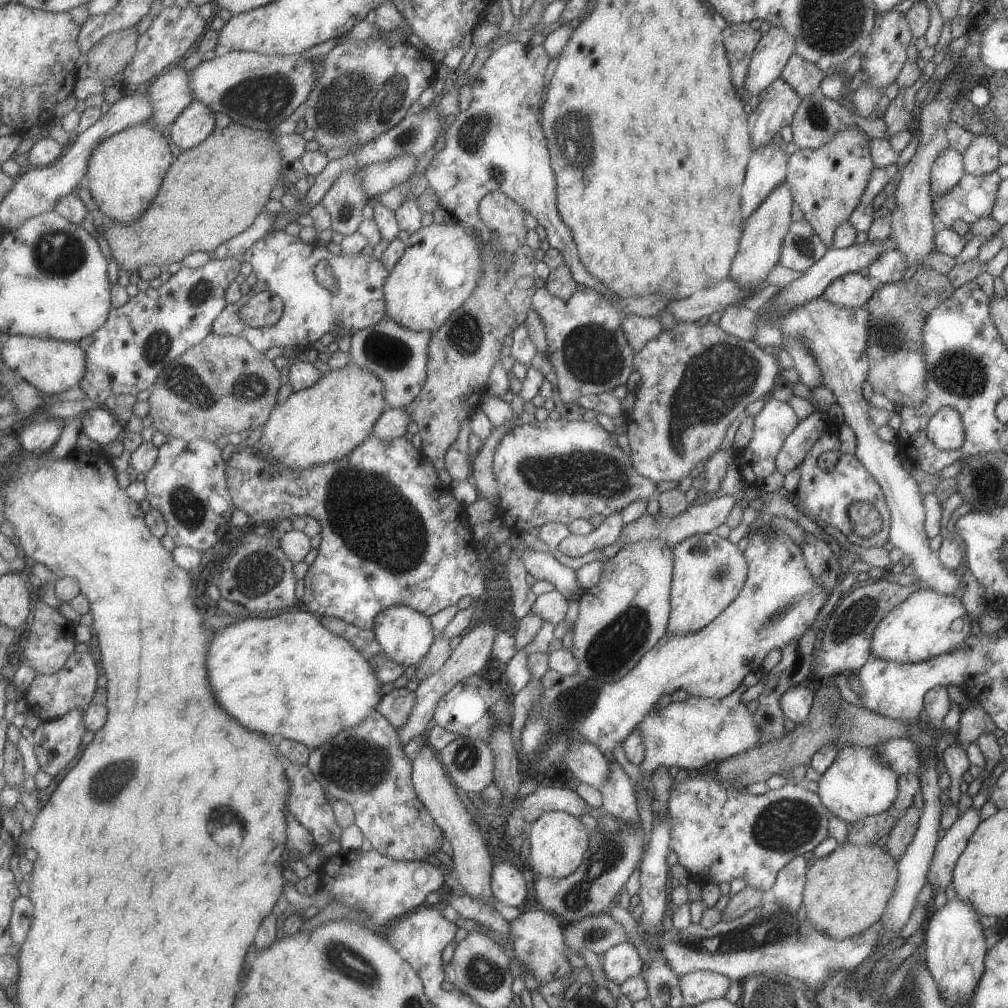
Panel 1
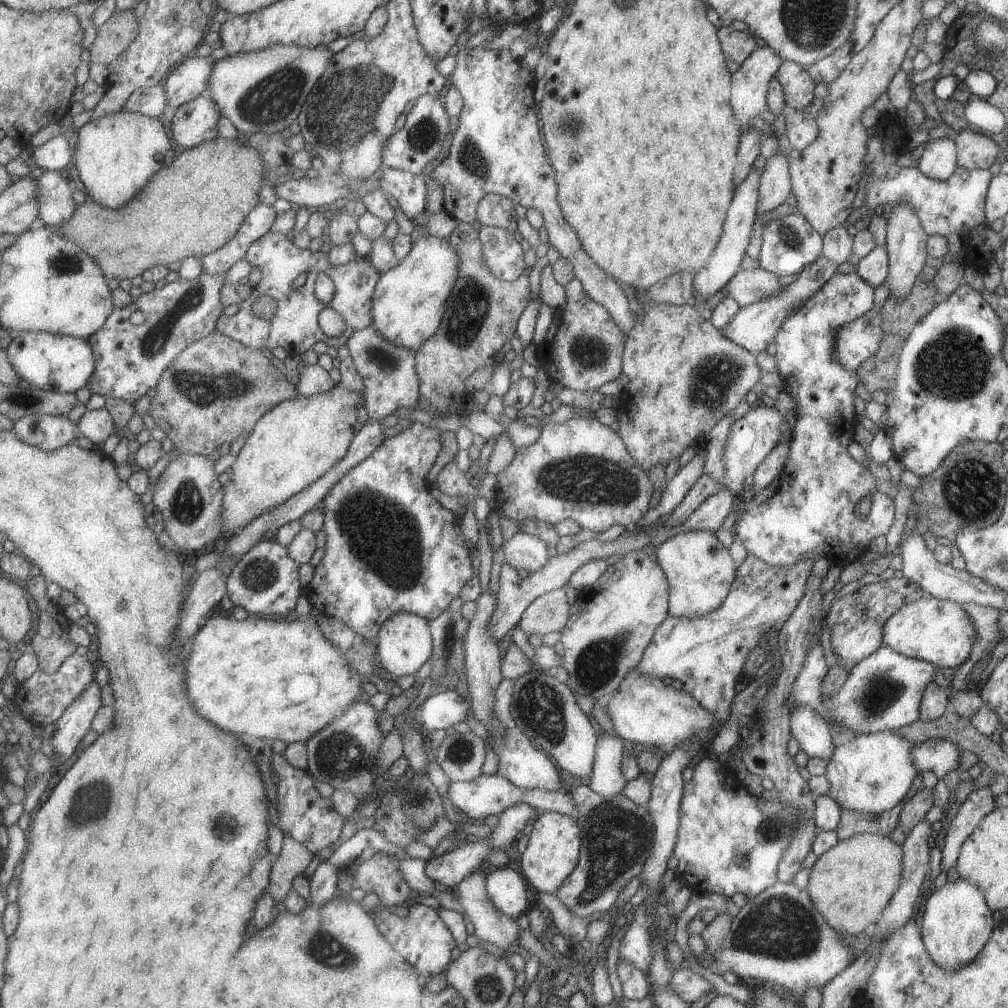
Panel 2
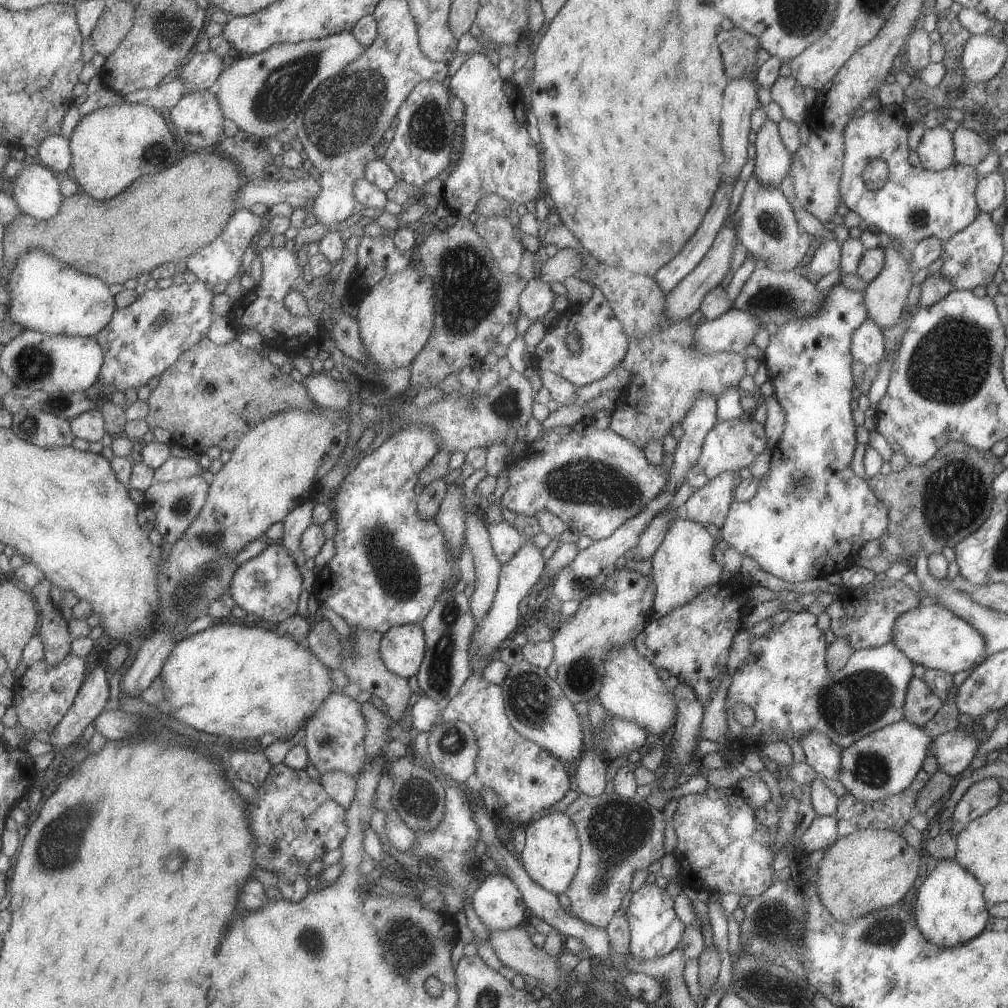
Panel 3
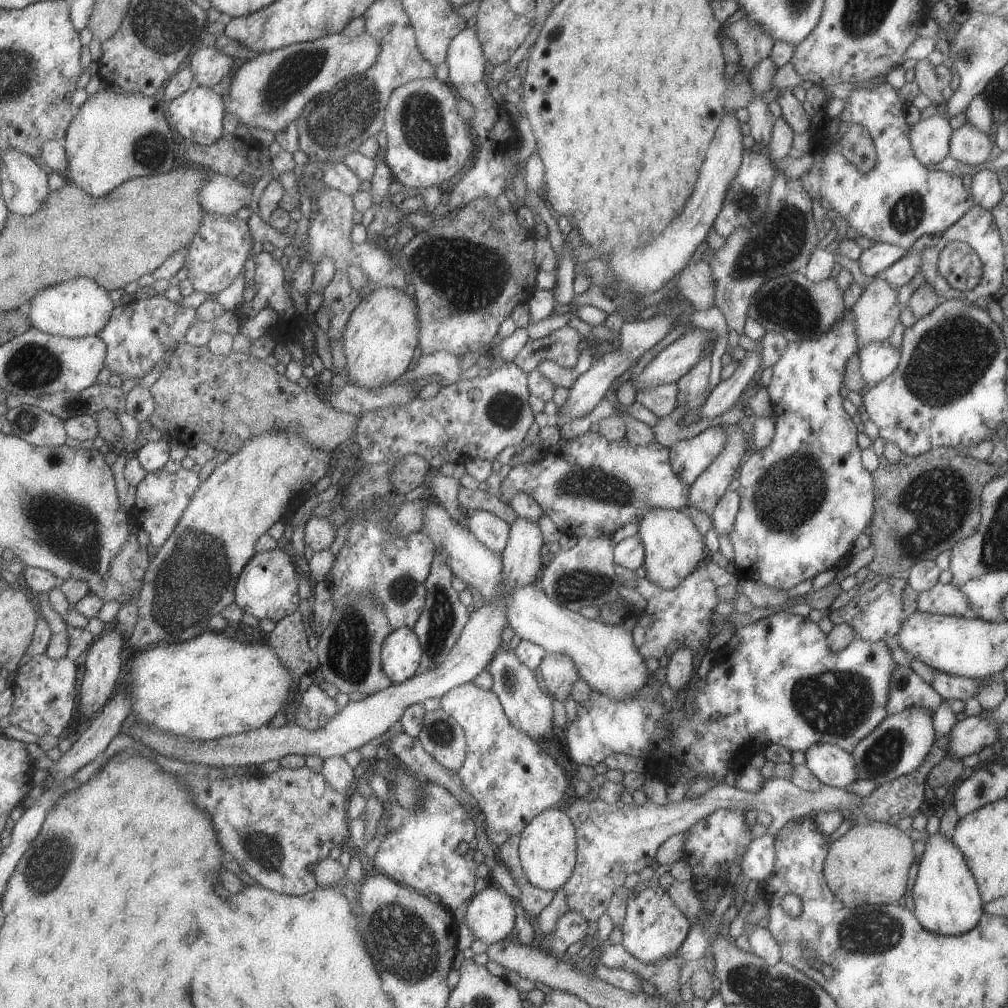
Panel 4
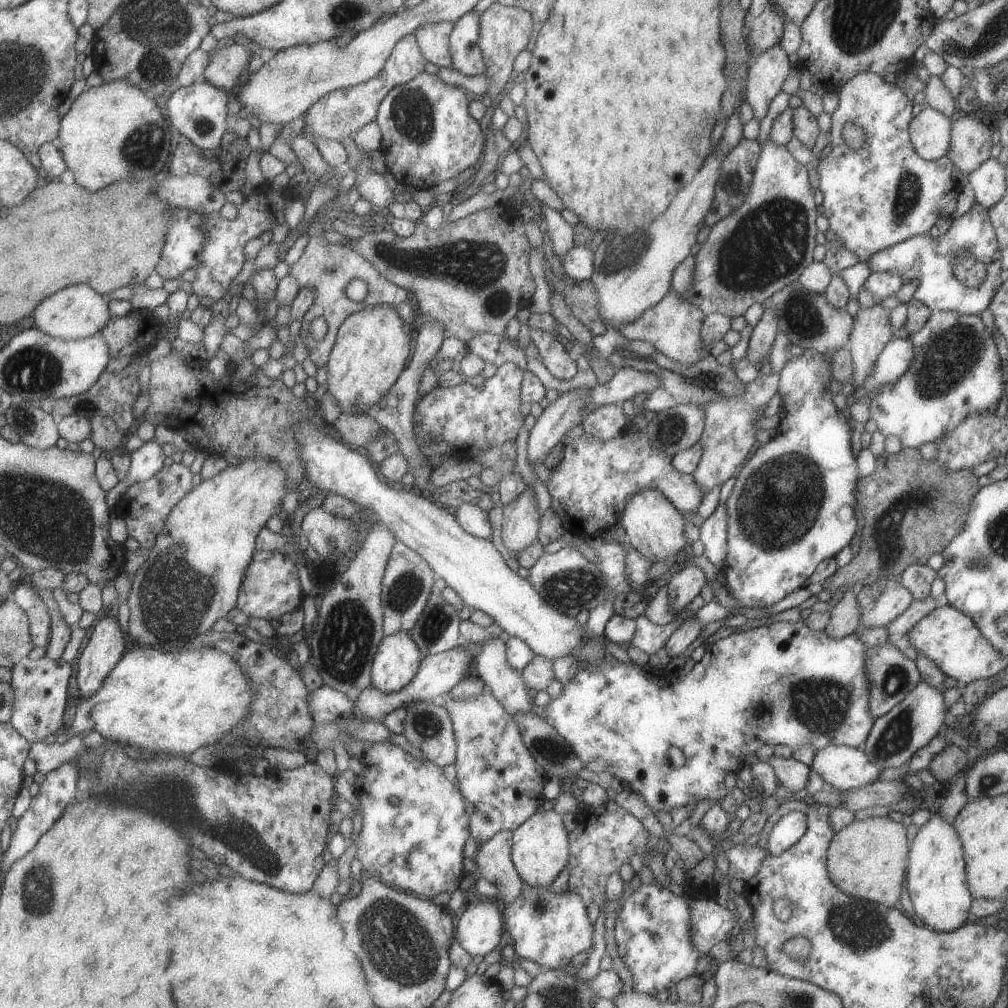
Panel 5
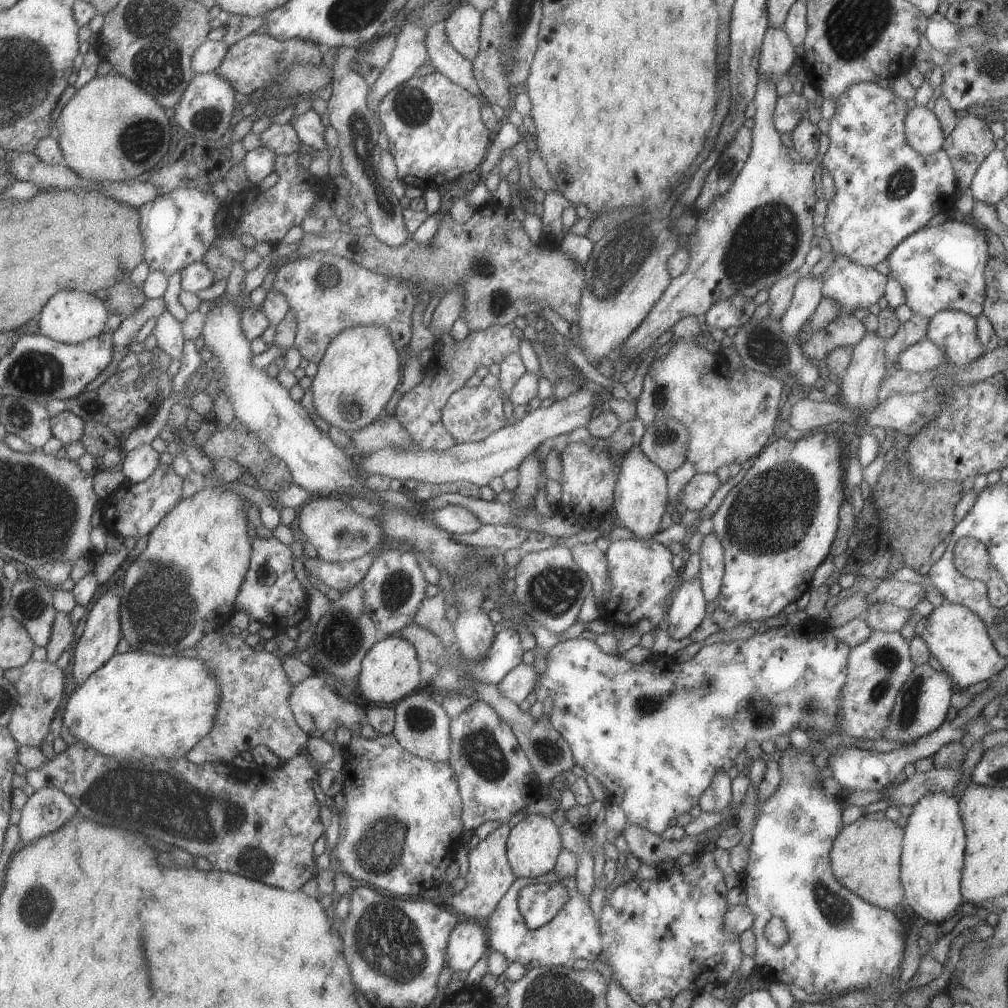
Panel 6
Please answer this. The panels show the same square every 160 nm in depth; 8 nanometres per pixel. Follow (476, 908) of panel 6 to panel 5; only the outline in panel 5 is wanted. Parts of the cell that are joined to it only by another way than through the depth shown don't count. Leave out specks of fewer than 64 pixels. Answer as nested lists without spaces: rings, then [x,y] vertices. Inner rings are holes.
[[[501,831],[488,841],[478,844],[473,854],[480,878],[485,878],[498,888],[498,895],[493,898],[501,905],[512,903],[524,888],[510,857],[512,832]]]

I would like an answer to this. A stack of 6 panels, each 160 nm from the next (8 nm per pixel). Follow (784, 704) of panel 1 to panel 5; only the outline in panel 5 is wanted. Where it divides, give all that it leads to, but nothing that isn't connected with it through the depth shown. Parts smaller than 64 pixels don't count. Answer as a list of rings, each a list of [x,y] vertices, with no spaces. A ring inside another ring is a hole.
[[[825,745],[814,751],[810,770],[824,780],[825,786],[845,791],[875,781],[883,769],[870,762],[858,748]]]

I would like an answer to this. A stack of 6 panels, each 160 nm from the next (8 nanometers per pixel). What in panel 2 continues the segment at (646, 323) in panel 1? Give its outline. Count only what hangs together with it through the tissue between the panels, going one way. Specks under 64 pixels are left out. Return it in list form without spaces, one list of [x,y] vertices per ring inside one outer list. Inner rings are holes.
[[[484,45],[472,49],[463,47],[458,50],[454,60],[455,65],[451,73],[452,86],[461,95],[462,107],[458,116],[453,120],[453,126],[459,132],[452,132],[448,155],[429,174],[442,188],[443,210],[458,221],[472,223],[478,219],[476,206],[485,193],[495,193],[507,197],[514,205],[519,204],[526,209],[539,210],[548,234],[548,244],[551,244],[566,261],[569,261],[574,278],[582,284],[583,290],[608,312],[617,328],[627,336],[636,323],[636,312],[629,292],[613,277],[594,265],[594,262],[581,248],[575,231],[562,217],[556,197],[554,170],[546,157],[546,148],[542,142],[537,116],[537,105],[533,99],[534,67],[523,65],[521,60],[513,58],[507,47],[492,50],[486,49]],[[481,225],[477,239],[481,256],[497,280],[512,281],[523,272],[524,256],[514,232],[500,226]]]

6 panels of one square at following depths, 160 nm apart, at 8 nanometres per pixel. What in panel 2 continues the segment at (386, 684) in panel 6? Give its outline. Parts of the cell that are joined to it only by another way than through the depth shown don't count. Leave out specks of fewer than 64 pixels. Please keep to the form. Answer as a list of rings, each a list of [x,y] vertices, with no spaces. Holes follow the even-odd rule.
[[[402,612],[392,614],[381,623],[374,641],[380,666],[393,678],[399,677],[404,682],[408,682],[432,654],[428,621],[418,614]]]

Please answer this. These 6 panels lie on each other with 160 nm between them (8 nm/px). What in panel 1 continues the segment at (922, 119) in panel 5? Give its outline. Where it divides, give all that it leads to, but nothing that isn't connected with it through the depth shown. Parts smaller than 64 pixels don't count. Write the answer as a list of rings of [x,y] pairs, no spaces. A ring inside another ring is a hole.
[[[952,148],[945,149],[930,168],[930,191],[936,199],[948,193],[965,174],[962,154]]]

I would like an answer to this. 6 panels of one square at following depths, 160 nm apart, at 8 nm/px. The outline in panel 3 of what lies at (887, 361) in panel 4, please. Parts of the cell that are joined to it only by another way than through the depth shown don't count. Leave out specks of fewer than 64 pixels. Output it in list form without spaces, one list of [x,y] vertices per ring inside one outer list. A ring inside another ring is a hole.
[[[867,316],[853,329],[850,334],[850,355],[853,361],[869,366],[879,364],[886,357],[881,331],[880,326]]]

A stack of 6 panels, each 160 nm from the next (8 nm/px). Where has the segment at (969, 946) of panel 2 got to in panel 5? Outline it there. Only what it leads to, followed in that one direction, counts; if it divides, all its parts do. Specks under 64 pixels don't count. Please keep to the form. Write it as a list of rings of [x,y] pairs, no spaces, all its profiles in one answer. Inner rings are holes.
[[[937,813],[931,814],[928,822],[919,827],[916,836],[912,842],[909,842],[908,851],[906,866],[907,890],[920,923],[931,930],[942,933],[958,929],[971,916],[969,909],[973,898],[966,883],[964,852],[955,829],[950,824],[947,824]]]

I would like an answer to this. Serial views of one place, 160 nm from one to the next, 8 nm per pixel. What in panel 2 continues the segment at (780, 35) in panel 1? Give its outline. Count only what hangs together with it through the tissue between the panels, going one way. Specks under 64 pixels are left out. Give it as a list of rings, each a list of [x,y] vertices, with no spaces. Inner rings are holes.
[[[756,46],[735,72],[730,73],[730,105],[740,132],[751,126],[750,120],[766,108],[766,90],[771,78],[776,76],[782,58],[769,46]]]

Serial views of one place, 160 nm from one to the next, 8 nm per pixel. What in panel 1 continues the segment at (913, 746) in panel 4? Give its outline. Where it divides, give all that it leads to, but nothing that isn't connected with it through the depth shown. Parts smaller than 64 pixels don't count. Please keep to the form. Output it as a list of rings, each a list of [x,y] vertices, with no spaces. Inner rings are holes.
[[[847,745],[837,751],[835,760],[818,779],[816,794],[834,817],[849,826],[862,818],[883,812],[897,794],[897,775],[883,762],[873,747]]]

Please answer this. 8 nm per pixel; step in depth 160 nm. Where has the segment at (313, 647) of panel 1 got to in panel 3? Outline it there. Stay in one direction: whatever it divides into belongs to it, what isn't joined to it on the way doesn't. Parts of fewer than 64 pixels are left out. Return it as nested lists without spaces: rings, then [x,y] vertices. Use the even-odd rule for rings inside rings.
[[[227,620],[214,622],[204,631],[189,635],[183,639],[174,648],[169,658],[166,660],[165,668],[162,670],[161,678],[164,686],[164,701],[160,703],[160,710],[169,712],[173,718],[180,722],[192,726],[195,730],[206,732],[207,734],[215,734],[218,736],[228,737],[229,739],[238,740],[269,740],[277,738],[281,740],[298,739],[303,732],[306,720],[309,719],[324,704],[324,701],[333,694],[331,692],[331,678],[329,677],[329,669],[324,665],[310,650],[307,643],[298,643],[289,635],[280,635],[277,630],[269,630],[263,626],[247,626],[246,624],[233,624]]]

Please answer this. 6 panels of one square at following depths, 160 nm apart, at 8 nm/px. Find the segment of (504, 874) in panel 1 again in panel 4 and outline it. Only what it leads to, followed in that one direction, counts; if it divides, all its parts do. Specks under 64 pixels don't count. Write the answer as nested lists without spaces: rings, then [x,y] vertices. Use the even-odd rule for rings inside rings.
[[[497,884],[480,885],[473,894],[466,907],[464,923],[472,932],[475,939],[479,939],[488,946],[505,937],[511,937],[515,924],[515,905],[513,899]]]

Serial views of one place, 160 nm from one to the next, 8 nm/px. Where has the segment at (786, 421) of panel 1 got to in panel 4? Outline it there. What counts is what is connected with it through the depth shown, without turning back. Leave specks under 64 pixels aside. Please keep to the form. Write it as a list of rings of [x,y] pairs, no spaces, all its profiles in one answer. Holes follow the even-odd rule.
[[[719,425],[708,427],[693,438],[677,441],[670,449],[670,469],[690,487],[724,449],[726,432]]]

